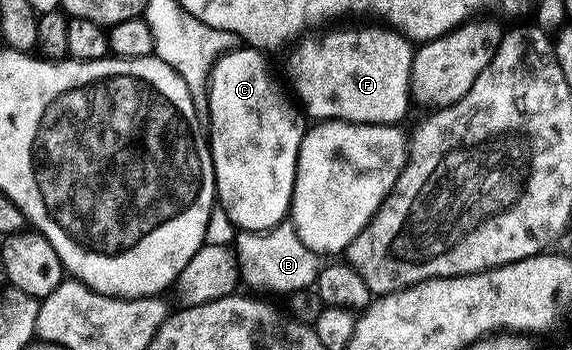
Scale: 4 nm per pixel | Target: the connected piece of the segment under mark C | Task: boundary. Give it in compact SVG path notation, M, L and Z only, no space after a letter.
M238 48L232 53L220 59L216 63L210 75L210 91L212 96L208 100L208 114L212 117L212 126L210 122L210 145L212 147L212 163L216 169L216 197L218 199L219 209L224 209L224 214L233 222L234 225L240 226L241 231L245 230L271 230L279 222L285 221L292 205L292 192L296 188L296 161L300 155L300 140L302 129L300 122L296 119L297 107L288 103L288 98L282 91L276 87L274 79L268 75L268 66L264 63L265 55L255 48Z

